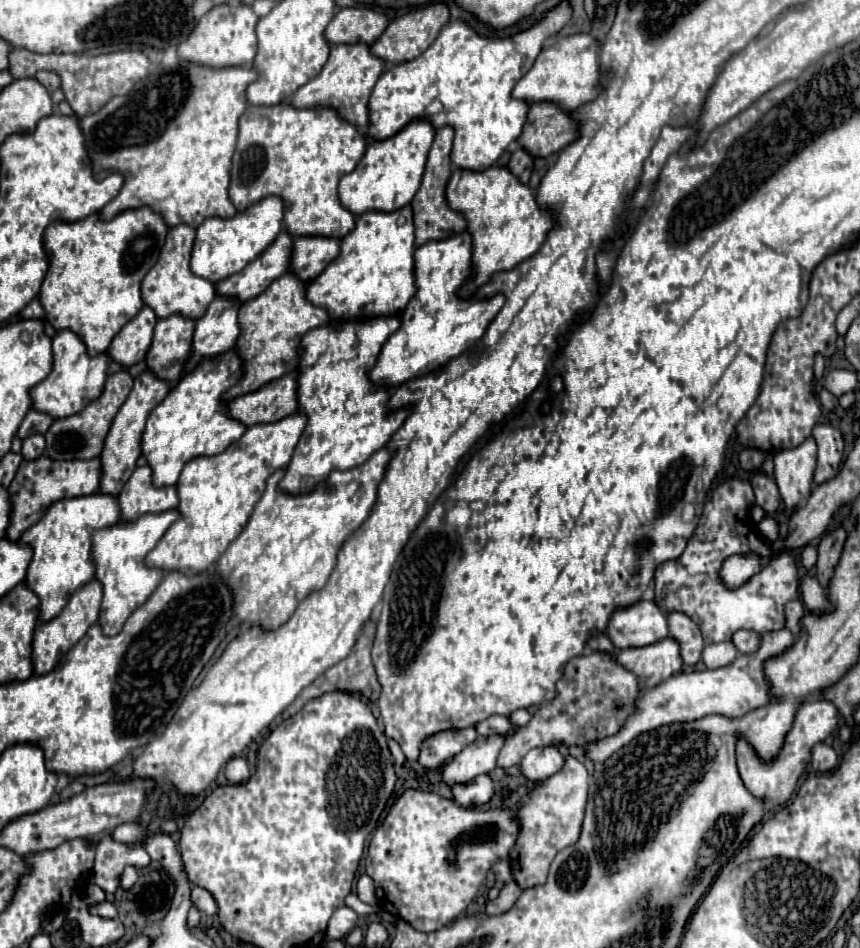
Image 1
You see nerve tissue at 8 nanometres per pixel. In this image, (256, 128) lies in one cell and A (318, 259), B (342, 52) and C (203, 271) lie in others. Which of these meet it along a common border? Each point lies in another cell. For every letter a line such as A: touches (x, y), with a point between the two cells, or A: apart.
A: touches (318, 235)
B: touches (330, 107)
C: touches (264, 198)

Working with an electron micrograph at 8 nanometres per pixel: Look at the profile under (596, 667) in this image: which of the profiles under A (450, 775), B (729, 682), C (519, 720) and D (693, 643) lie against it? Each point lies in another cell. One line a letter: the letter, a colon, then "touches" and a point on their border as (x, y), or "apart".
A: touches (500, 750)
B: touches (622, 724)
C: touches (524, 724)
D: apart

